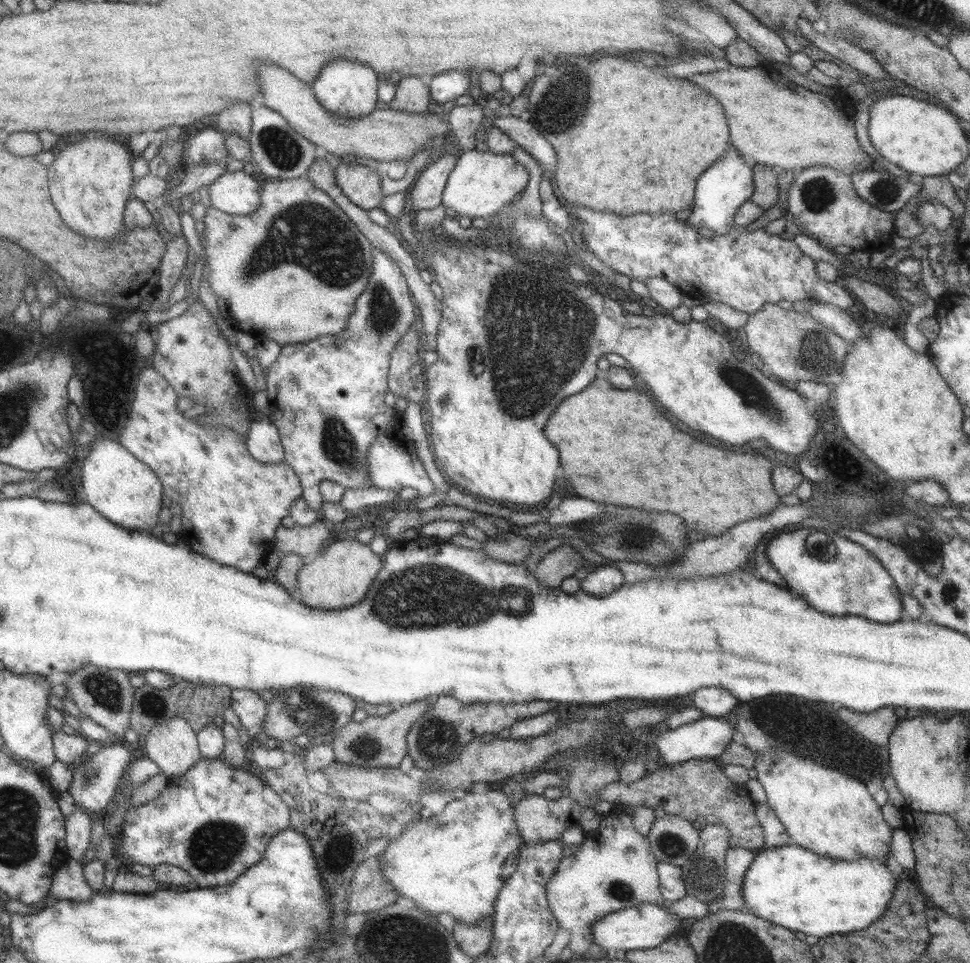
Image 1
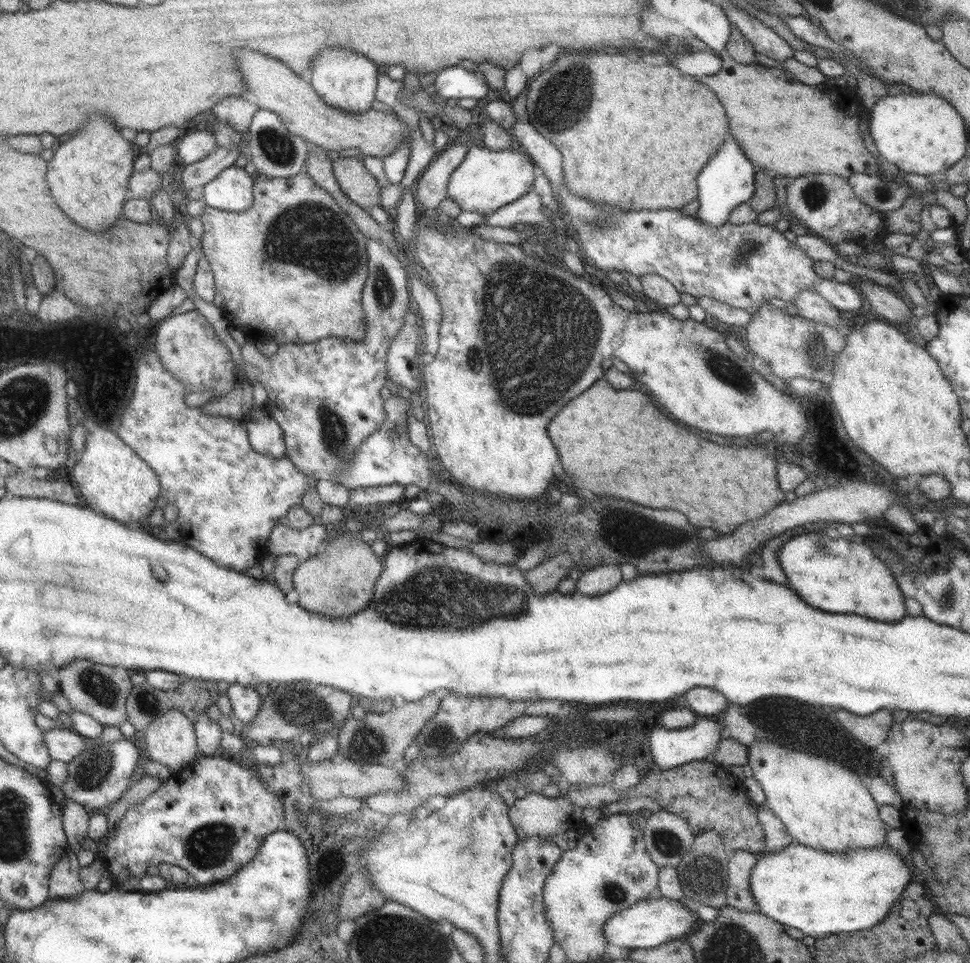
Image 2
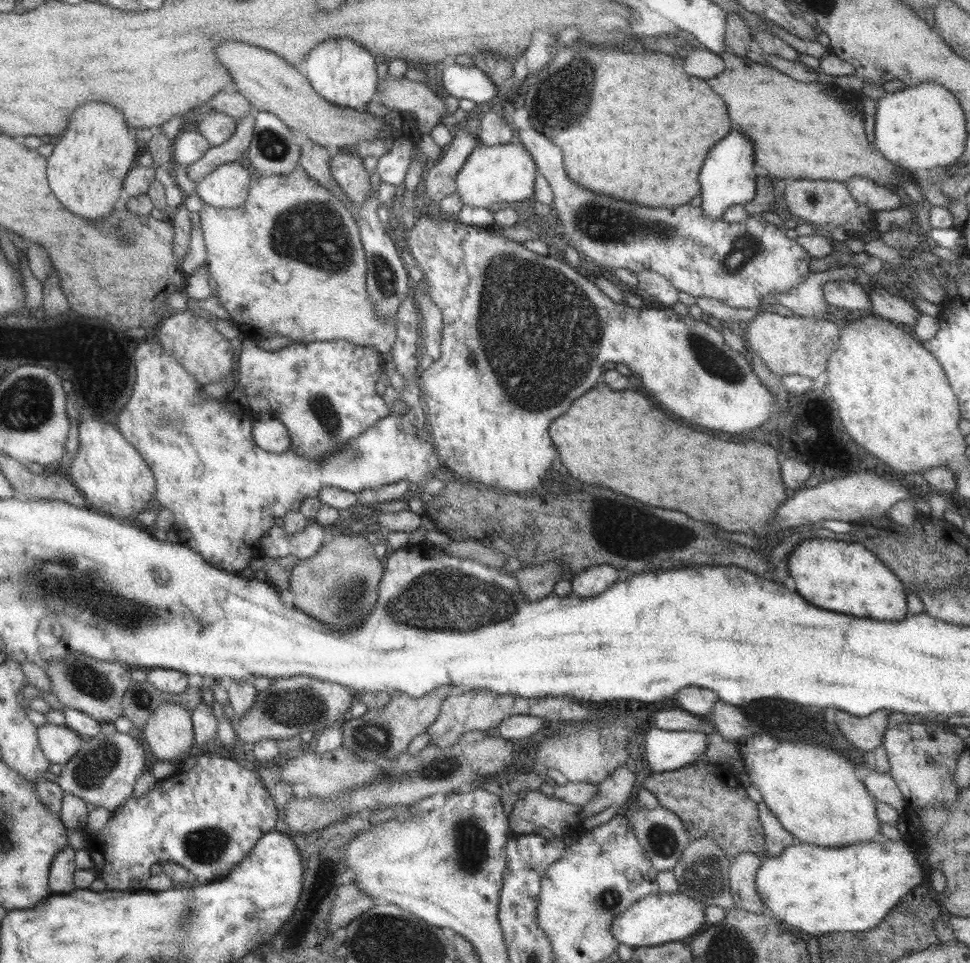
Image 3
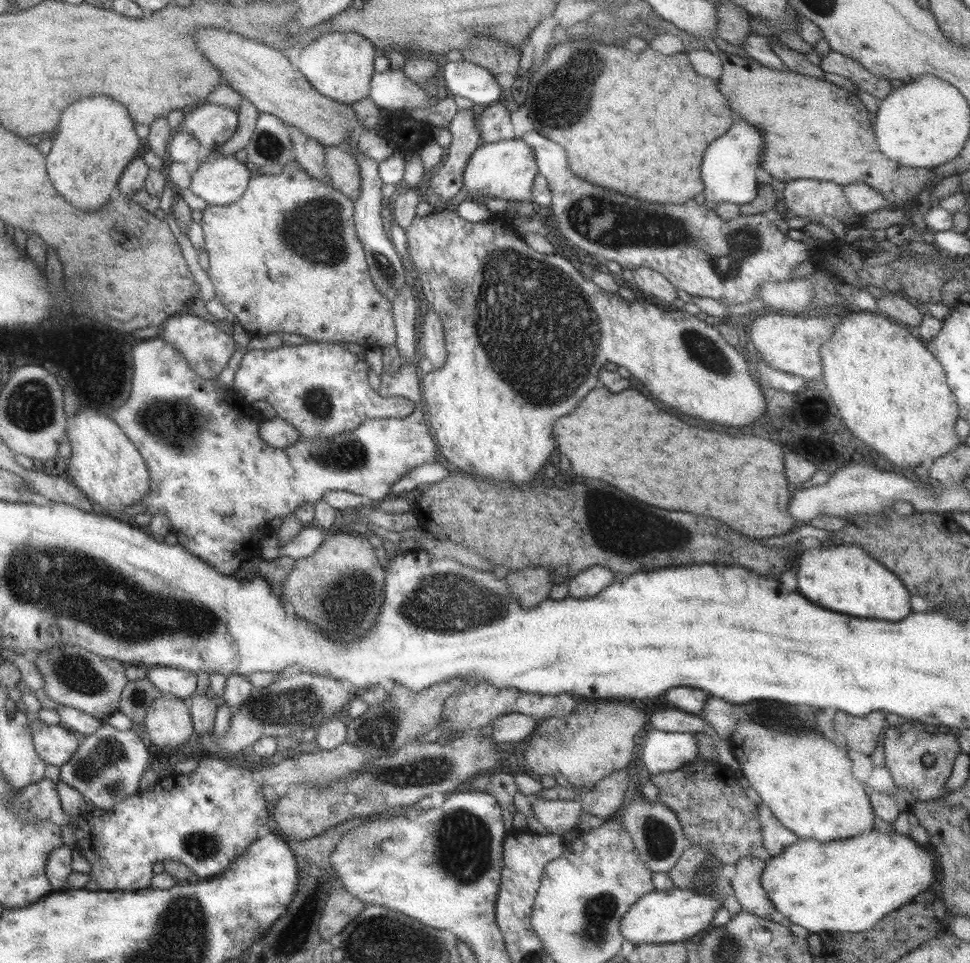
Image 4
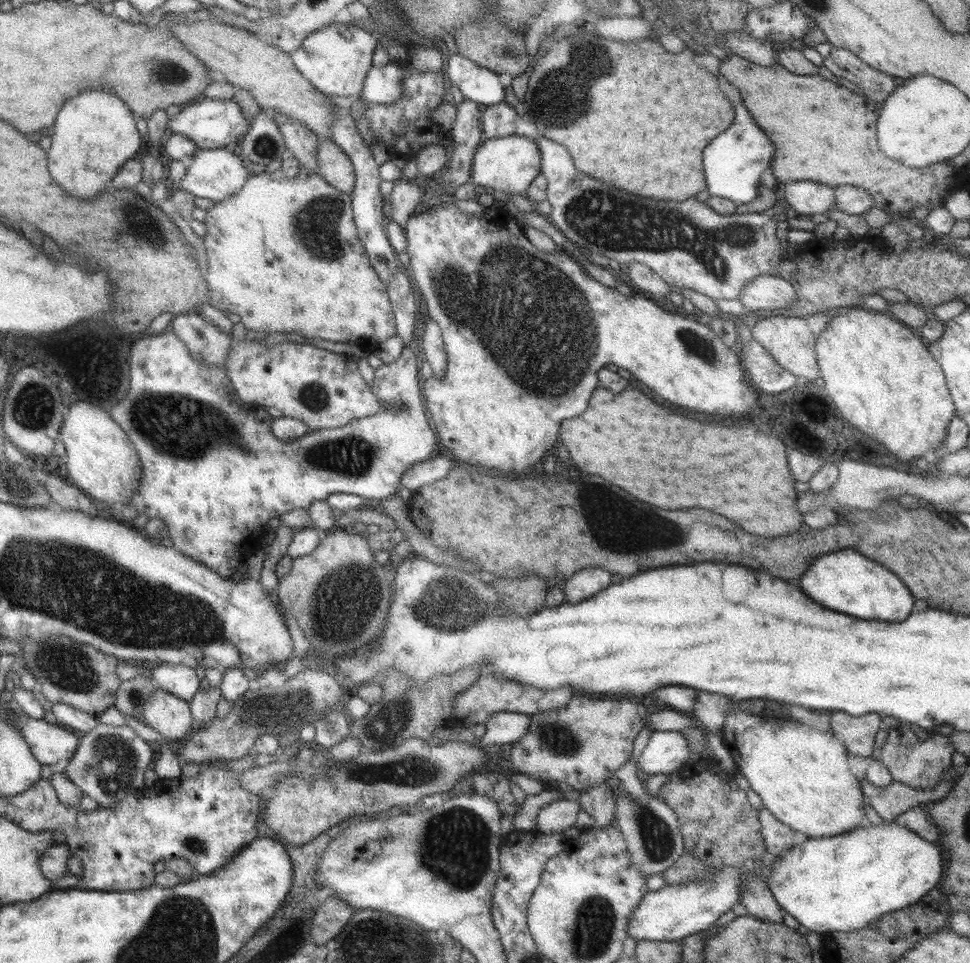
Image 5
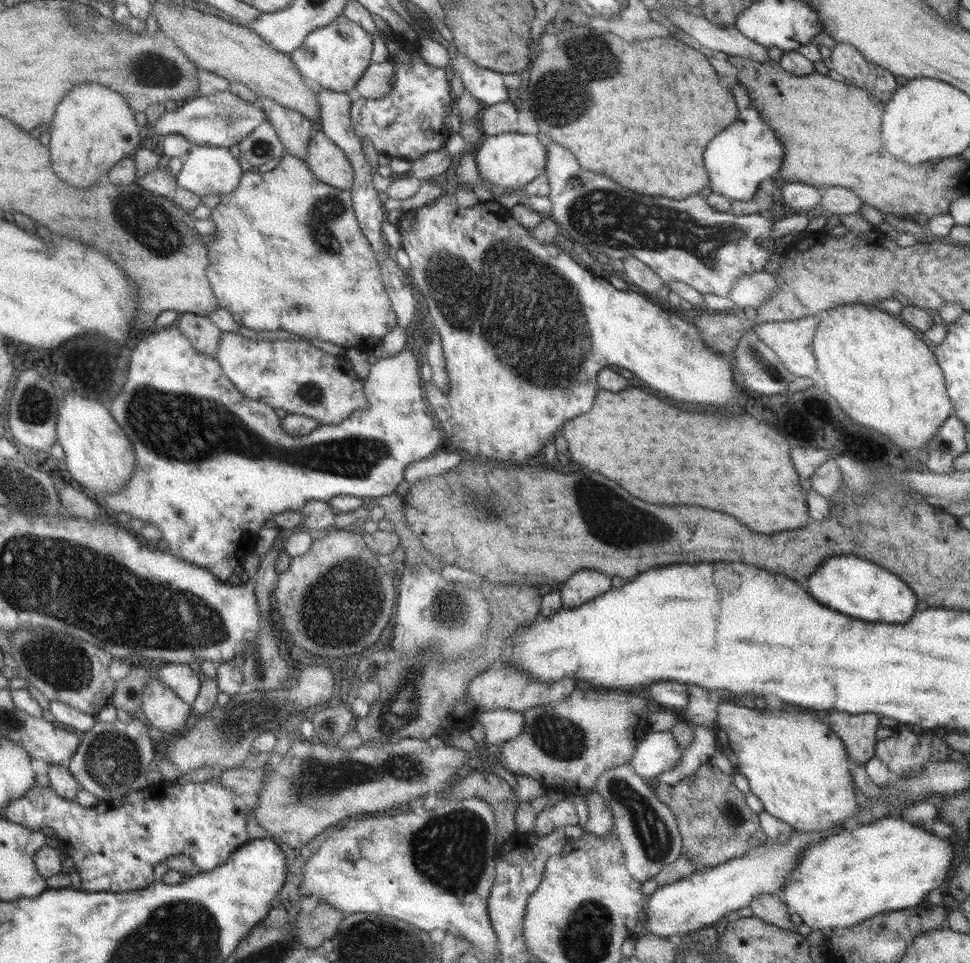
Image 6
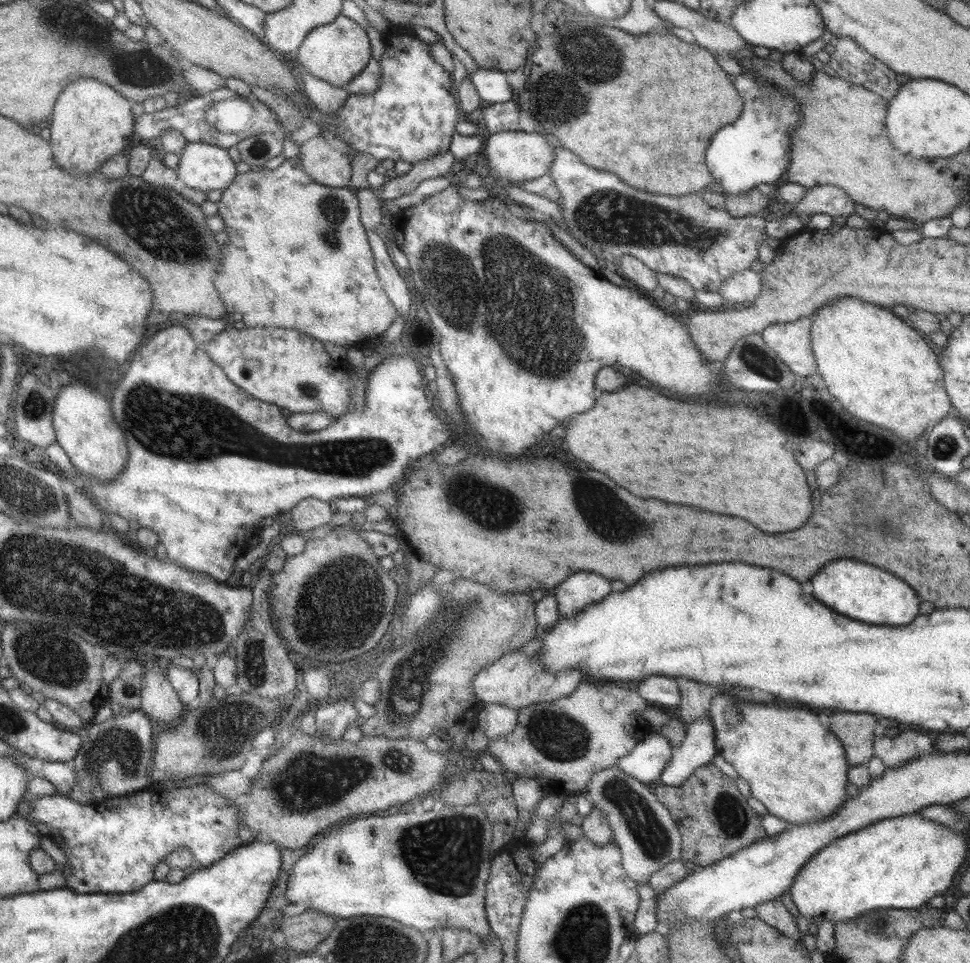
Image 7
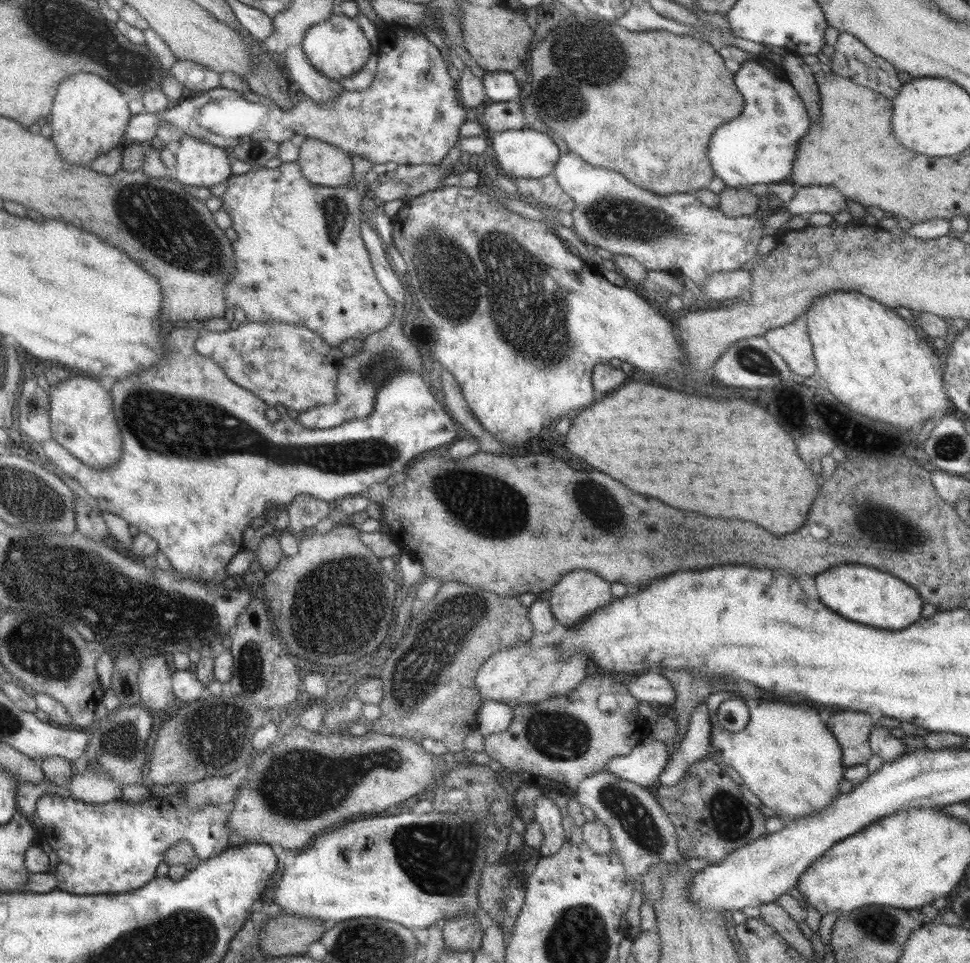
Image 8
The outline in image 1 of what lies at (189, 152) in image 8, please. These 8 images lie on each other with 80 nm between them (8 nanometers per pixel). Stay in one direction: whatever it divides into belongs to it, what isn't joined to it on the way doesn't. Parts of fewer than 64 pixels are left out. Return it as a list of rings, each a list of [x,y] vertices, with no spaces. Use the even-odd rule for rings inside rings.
[[[243,171],[225,172],[208,185],[210,206],[230,215],[251,214],[260,201],[260,178]]]

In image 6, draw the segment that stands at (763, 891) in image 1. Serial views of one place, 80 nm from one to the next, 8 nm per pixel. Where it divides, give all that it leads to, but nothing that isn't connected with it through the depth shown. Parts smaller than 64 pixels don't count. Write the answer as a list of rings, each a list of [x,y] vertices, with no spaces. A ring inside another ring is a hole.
[[[883,816],[880,819],[875,819],[866,824],[855,824],[855,822],[851,820],[847,821],[846,825],[840,831],[825,835],[819,840],[812,840],[812,842],[796,856],[791,872],[782,882],[782,887],[777,893],[786,904],[789,913],[800,916],[802,923],[806,924],[811,931],[847,928],[848,926],[855,926],[855,924],[859,924],[861,920],[871,918],[871,916],[875,916],[875,914],[879,914],[879,912],[885,912],[885,910],[903,910],[903,908],[911,908],[911,906],[919,904],[919,902],[927,896],[930,890],[937,888],[941,882],[943,882],[947,870],[951,868],[951,860],[953,860],[952,838],[937,838],[936,836],[929,834],[924,828],[913,826],[897,816]]]

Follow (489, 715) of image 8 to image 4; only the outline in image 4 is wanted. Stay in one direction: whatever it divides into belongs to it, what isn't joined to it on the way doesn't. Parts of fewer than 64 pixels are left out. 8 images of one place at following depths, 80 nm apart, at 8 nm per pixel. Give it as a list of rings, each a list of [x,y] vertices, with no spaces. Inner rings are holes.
[[[503,714],[492,722],[491,738],[500,745],[506,742],[519,742],[532,734],[537,722],[539,720],[524,714]]]

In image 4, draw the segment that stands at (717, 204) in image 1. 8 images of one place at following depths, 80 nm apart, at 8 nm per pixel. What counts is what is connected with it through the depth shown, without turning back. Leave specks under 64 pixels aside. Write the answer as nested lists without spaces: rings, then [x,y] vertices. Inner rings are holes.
[[[737,120],[723,136],[707,146],[701,164],[705,208],[713,209],[720,202],[741,205],[755,198],[758,187],[755,169],[760,166],[759,153],[762,148],[763,140],[759,140],[757,132],[751,126],[743,124],[743,120]]]

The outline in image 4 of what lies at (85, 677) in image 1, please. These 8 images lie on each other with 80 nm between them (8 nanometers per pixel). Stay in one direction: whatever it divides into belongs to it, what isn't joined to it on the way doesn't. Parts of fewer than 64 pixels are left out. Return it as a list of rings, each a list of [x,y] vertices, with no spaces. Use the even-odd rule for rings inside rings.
[[[62,644],[45,652],[33,652],[31,658],[43,677],[43,689],[58,705],[71,707],[100,720],[118,710],[123,687],[128,683],[125,666],[119,660],[91,654],[80,646]]]

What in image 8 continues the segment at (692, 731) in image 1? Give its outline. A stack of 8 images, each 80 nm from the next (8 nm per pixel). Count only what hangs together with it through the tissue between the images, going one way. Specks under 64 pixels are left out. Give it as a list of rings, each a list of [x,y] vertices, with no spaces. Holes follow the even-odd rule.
[[[645,736],[625,756],[614,756],[605,770],[620,779],[649,787],[658,782],[658,776],[668,762],[667,747],[651,736]]]

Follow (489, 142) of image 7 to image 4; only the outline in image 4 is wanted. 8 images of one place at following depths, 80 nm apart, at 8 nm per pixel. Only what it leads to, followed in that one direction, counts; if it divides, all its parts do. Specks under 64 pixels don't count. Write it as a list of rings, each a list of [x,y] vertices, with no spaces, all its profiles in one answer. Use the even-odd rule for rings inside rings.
[[[520,139],[483,143],[472,152],[463,169],[462,189],[471,201],[477,203],[485,198],[530,201],[531,187],[537,174],[533,151]]]

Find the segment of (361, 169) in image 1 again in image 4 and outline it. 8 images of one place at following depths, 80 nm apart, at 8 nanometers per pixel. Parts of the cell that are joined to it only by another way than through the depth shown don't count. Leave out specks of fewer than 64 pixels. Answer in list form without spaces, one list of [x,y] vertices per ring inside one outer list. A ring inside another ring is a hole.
[[[340,146],[330,147],[329,152],[324,152],[324,155],[326,173],[332,187],[352,201],[357,200],[360,191],[360,168],[356,158],[349,151],[343,151]]]

